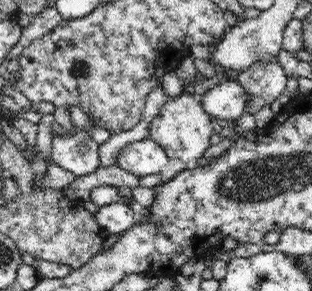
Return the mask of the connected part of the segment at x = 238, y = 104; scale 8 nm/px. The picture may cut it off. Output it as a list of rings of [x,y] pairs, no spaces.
[[[226,79],[214,85],[200,98],[211,118],[220,117],[232,121],[248,113],[250,94],[237,79]]]

